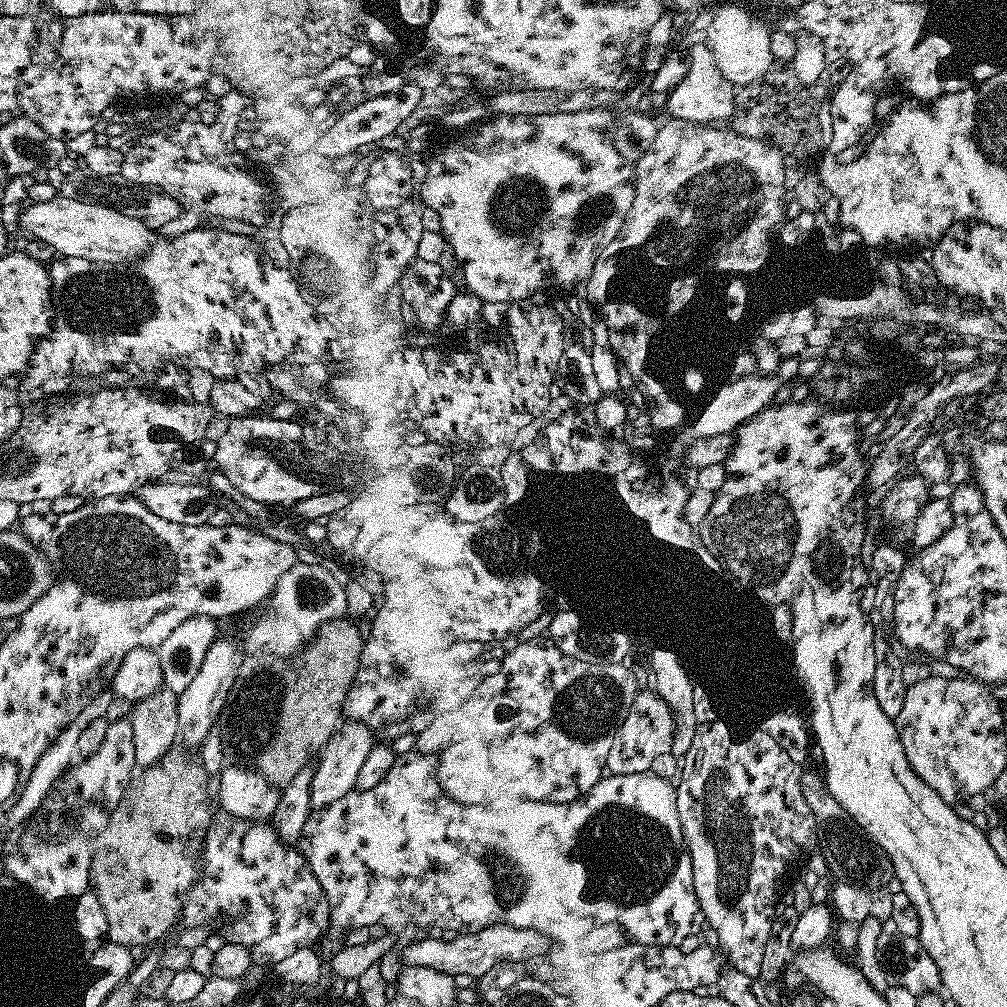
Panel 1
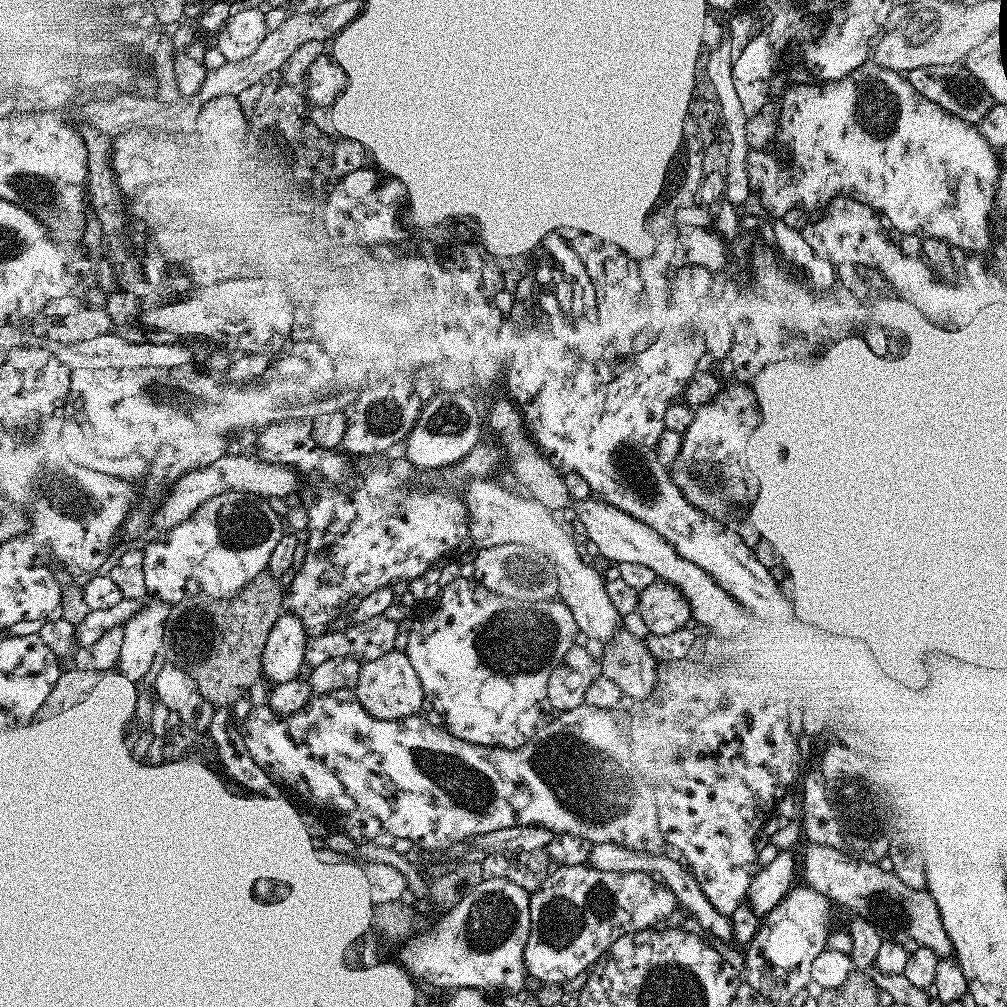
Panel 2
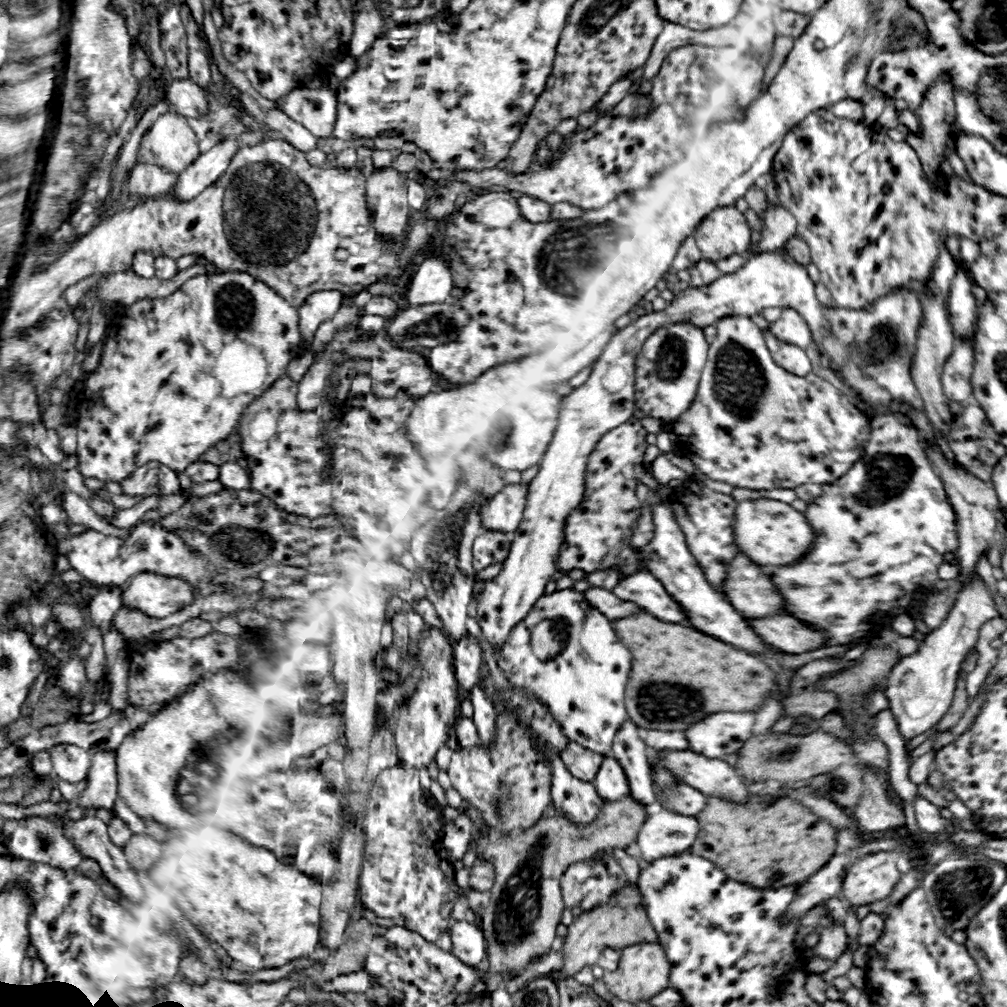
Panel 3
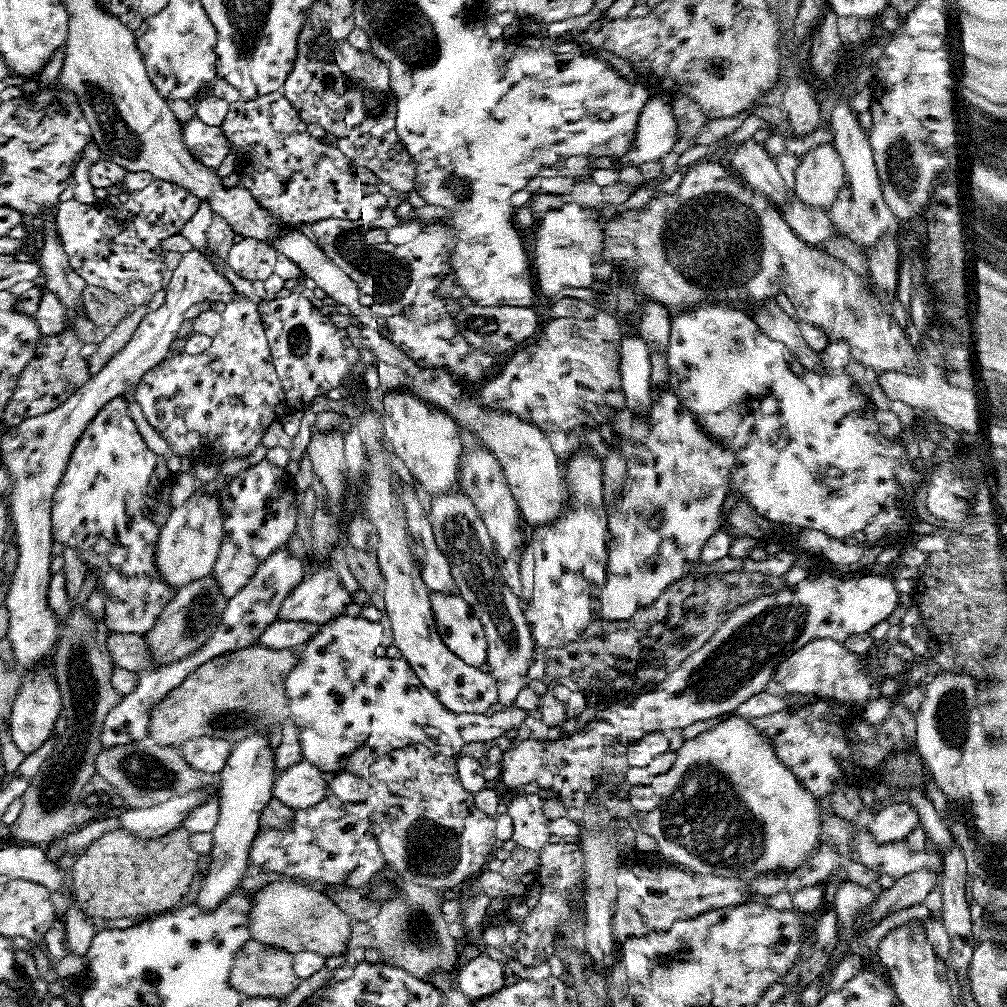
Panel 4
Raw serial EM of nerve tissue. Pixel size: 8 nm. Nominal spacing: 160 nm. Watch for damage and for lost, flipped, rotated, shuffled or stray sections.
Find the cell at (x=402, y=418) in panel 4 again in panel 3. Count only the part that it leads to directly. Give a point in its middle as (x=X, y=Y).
(x=516, y=430)

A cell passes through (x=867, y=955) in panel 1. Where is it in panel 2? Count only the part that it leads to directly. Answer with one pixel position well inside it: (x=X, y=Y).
(x=866, y=943)

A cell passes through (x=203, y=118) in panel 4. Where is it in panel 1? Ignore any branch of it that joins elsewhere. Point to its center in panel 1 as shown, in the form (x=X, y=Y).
(x=887, y=686)

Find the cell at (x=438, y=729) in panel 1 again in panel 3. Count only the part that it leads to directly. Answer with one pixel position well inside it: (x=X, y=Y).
(x=748, y=588)

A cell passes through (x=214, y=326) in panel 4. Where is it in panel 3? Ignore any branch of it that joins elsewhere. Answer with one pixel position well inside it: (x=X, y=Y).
(x=793, y=328)

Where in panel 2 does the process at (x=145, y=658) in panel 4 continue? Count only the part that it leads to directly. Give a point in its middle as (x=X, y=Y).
(x=283, y=700)

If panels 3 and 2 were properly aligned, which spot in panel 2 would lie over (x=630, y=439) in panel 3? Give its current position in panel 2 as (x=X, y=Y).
(x=449, y=548)

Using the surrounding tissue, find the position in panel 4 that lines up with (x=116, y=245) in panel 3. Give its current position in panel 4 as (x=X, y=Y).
(x=880, y=337)

